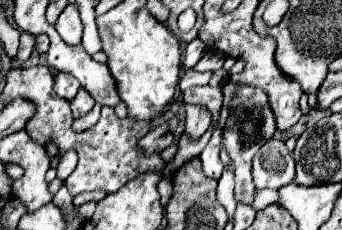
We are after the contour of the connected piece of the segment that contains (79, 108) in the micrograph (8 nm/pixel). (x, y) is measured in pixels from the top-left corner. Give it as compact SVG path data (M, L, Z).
M80 89L80 91L76 93L76 97L70 101L70 105L72 105L74 117L80 117L80 115L88 113L88 111L94 107L94 99L92 99L92 95L88 95L84 89Z

